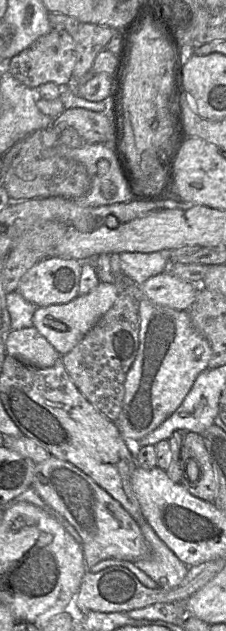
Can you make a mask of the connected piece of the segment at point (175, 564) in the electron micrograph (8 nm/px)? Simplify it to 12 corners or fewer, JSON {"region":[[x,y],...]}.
{"region":[[146,520],[140,528],[151,547],[134,563],[106,559],[91,567],[131,571],[150,589],[179,586],[189,567]]}

